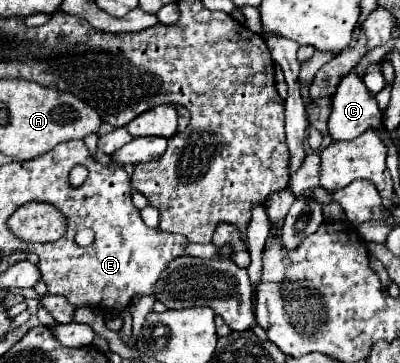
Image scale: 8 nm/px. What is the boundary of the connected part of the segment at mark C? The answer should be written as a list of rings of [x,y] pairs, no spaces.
[[[350,71],[332,97],[332,113],[328,117],[326,133],[332,141],[352,141],[370,127],[384,127],[380,109],[362,79]]]

